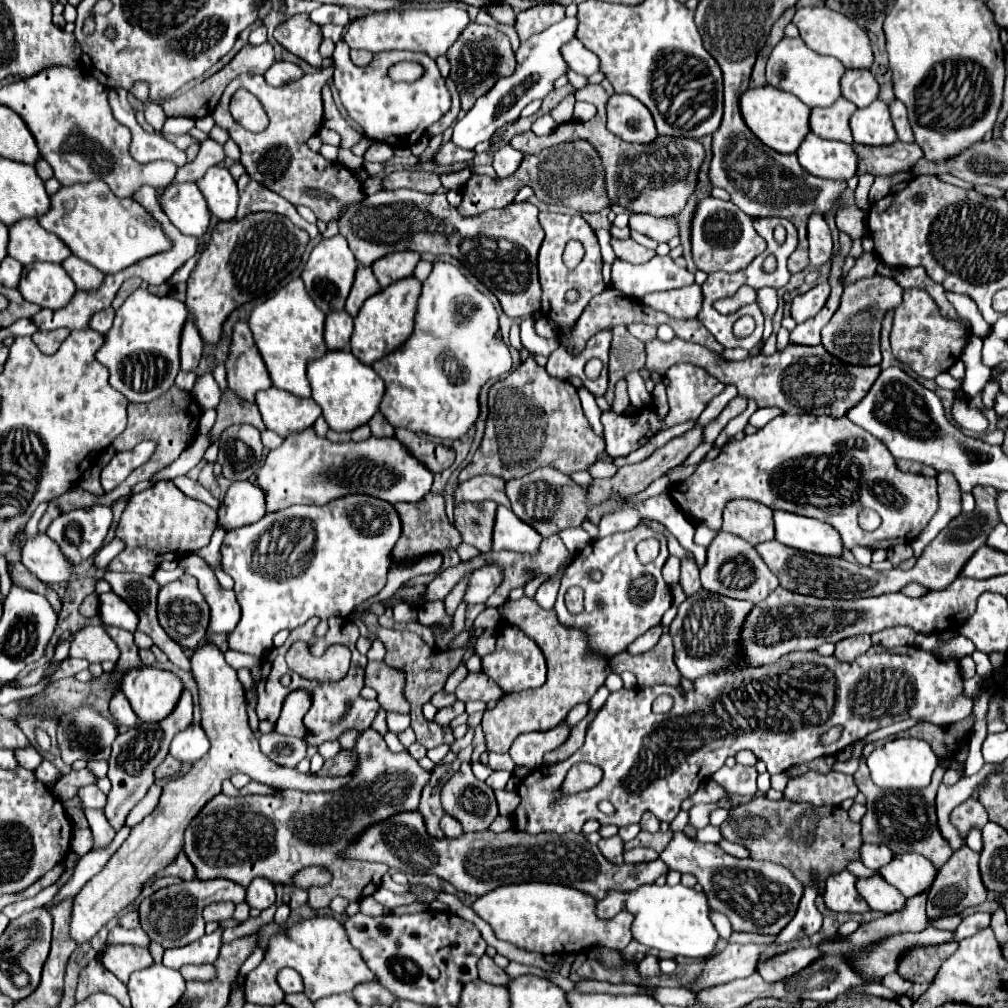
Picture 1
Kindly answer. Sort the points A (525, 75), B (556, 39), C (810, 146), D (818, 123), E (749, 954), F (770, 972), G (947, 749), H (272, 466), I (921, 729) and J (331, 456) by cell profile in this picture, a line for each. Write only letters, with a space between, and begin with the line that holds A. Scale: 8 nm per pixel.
A B
C
D
E
F
G I
H J

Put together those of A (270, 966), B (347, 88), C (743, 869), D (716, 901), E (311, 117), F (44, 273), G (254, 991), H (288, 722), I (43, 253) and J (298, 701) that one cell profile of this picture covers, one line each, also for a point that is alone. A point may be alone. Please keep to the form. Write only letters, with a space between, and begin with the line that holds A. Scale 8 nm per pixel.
A G
B
C D
E
F
H J
I

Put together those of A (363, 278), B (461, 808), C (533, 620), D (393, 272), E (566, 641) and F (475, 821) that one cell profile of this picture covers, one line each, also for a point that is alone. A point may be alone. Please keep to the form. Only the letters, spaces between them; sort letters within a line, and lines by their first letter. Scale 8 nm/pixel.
A
B F
C E
D

